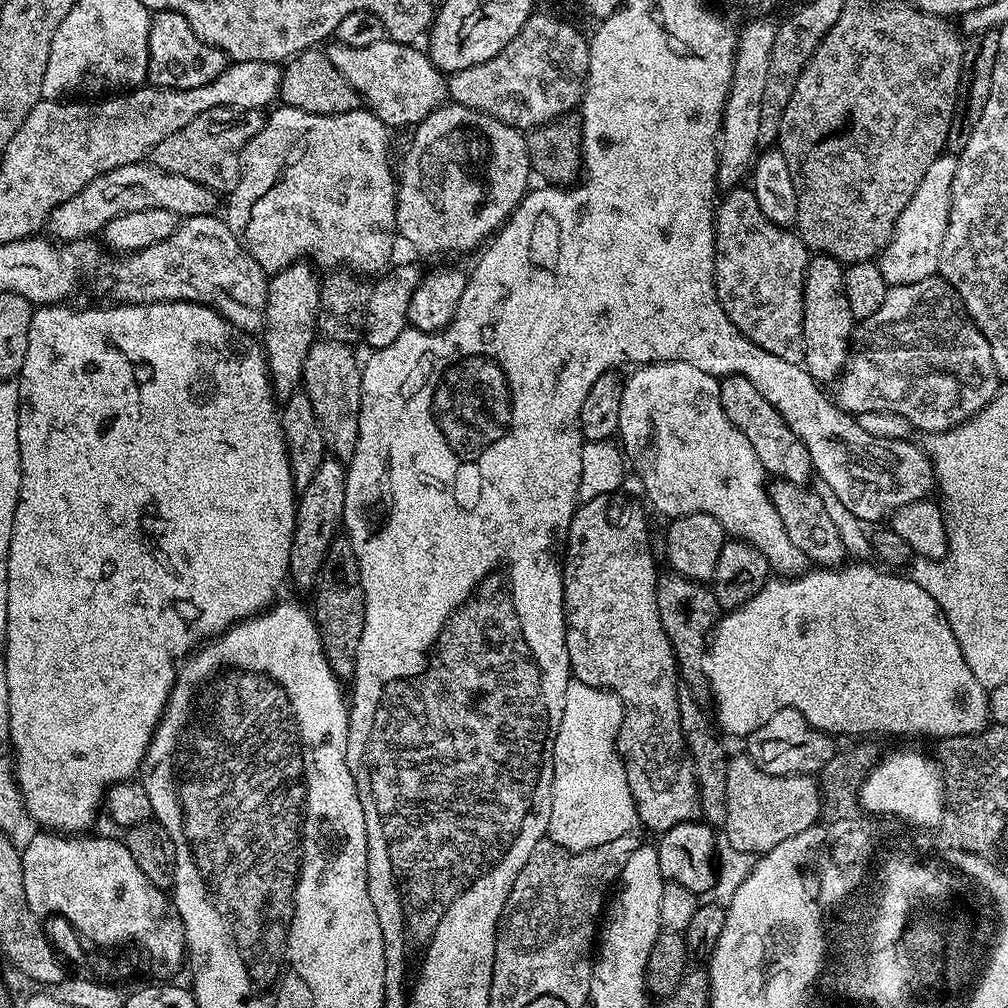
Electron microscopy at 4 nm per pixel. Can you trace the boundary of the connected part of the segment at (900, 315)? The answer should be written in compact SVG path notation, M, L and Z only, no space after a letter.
M939 275L926 278L922 282L910 282L906 286L891 286L886 294L886 302L882 302L882 306L878 306L878 310L874 310L874 314L870 314L870 318L859 321L854 328L854 344L860 349L853 351L849 355L847 365L842 375L835 381L834 401L837 407L843 412L851 412L859 414L862 412L889 412L890 414L898 414L900 419L905 420L913 429L918 428L923 434L931 434L934 432L945 432L951 428L957 428L962 422L966 422L975 412L980 412L991 402L1002 383L1000 376L996 373L994 366L994 354L990 354L990 342L986 342L986 338L978 330L978 326L970 319L964 310L964 305L960 303L959 296L950 285L945 282Z

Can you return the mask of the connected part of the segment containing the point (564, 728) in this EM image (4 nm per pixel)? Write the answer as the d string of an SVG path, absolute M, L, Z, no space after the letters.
M572 678L566 686L562 722L554 738L552 805L547 839L571 852L606 846L614 838L635 833L638 828L634 798L626 782L626 770L616 749L624 704L607 688L586 686Z

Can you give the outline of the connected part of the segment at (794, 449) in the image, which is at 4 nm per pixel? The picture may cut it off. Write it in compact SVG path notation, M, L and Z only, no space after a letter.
M726 376L720 380L720 401L722 410L726 410L726 418L750 438L750 446L754 446L754 454L758 454L758 462L762 462L765 473L778 480L789 480L795 484L807 485L808 479L813 479L812 459L810 450L806 450L804 443L786 426L782 414L758 394L758 389L750 378L741 376Z

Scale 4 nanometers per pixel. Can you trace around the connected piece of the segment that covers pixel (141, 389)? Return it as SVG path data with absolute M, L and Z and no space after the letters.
M158 302L157 304L121 304L113 303L112 308L84 308L79 312L76 308L67 308L67 303L46 304L37 307L32 313L30 322L30 338L26 346L26 358L22 362L22 370L18 377L20 386L20 409L18 409L18 446L20 447L20 493L18 506L14 510L14 526L10 534L10 550L8 551L8 597L6 598L6 638L2 642L4 656L2 662L6 666L6 686L10 686L10 726L8 739L14 753L16 784L24 799L24 811L27 819L40 824L41 829L61 834L84 834L96 820L96 807L105 803L105 793L120 781L131 781L140 771L144 755L150 746L152 736L168 705L172 687L176 681L178 665L195 649L205 642L218 637L227 628L247 620L249 616L259 616L277 599L276 591L289 579L288 563L290 562L290 546L294 538L296 525L296 501L298 490L290 474L288 451L284 441L284 427L280 425L278 400L272 391L272 379L268 377L268 360L264 357L261 341L255 335L238 330L224 316L218 315L206 304L182 302Z

